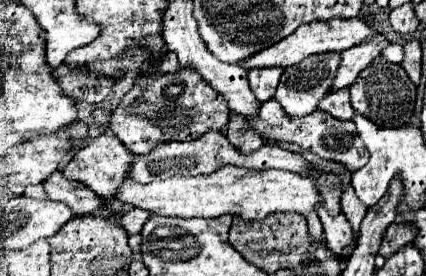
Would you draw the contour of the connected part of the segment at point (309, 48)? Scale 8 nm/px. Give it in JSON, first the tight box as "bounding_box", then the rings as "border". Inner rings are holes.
{"bounding_box":[241,19,381,69],"border":[[[329,19],[325,23],[305,23],[301,27],[297,27],[289,37],[281,39],[279,43],[247,57],[245,61],[241,61],[241,67],[245,69],[263,69],[263,67],[281,67],[281,69],[289,69],[299,65],[305,57],[309,55],[321,55],[321,53],[333,53],[333,51],[345,51],[351,49],[363,41],[371,41],[375,37],[379,37],[381,33],[367,25],[361,19]]]}

